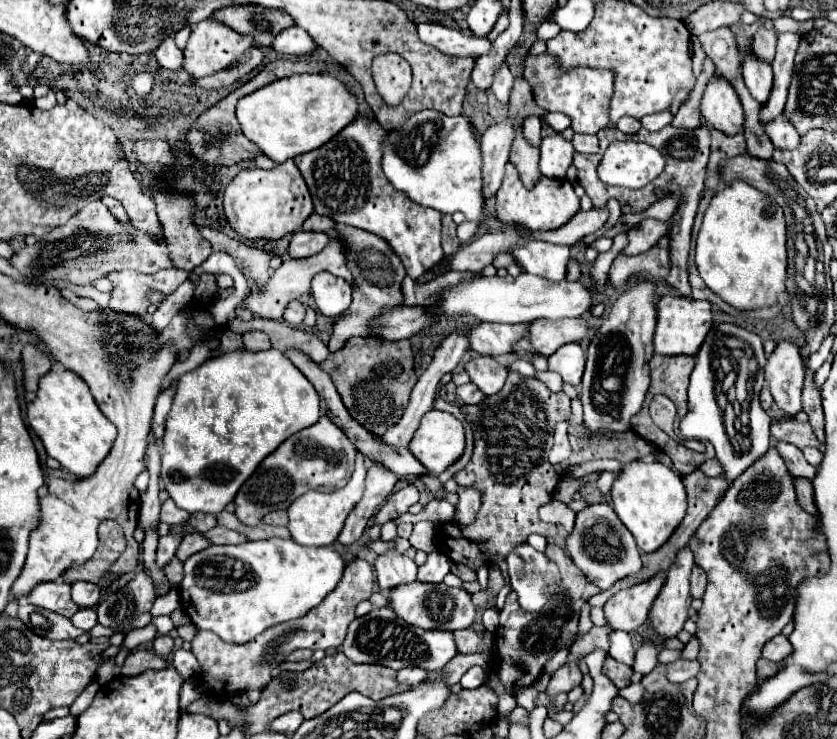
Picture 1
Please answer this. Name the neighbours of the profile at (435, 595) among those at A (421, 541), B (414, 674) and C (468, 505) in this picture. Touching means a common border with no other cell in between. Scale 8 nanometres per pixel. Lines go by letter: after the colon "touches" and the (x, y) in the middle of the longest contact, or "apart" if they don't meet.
A: apart
B: apart
C: apart

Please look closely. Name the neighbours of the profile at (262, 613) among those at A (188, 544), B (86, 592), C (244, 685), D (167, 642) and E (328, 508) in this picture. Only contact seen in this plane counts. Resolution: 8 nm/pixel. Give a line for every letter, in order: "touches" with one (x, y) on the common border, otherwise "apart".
A: touches (197, 551)
B: apart
C: touches (275, 623)
D: apart
E: touches (309, 546)

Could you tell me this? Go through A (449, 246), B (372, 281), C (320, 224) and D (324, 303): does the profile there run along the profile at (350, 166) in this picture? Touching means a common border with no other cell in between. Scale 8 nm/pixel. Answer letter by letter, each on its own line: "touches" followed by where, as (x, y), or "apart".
A: touches (441, 236)
B: touches (378, 237)
C: touches (325, 215)
D: apart

